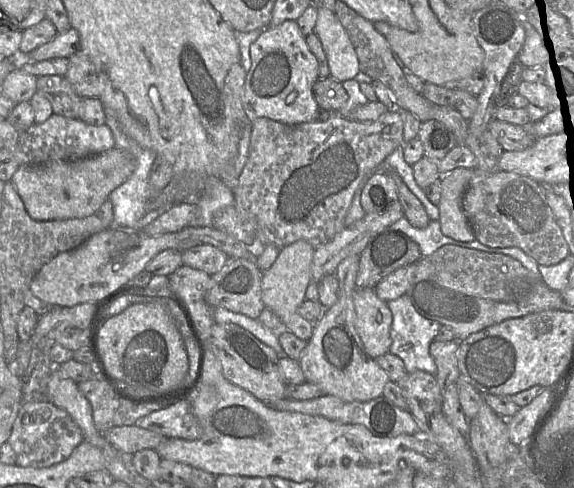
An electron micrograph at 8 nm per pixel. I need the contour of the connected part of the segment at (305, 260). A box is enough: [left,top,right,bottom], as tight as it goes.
[261,240,314,341]

